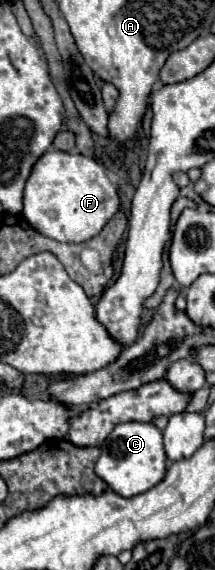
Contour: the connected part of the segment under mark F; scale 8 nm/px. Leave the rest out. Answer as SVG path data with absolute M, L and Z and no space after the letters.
M52 148L32 168L32 174L24 188L22 216L30 222L32 228L36 228L40 234L48 238L54 238L58 242L80 244L80 242L88 242L90 238L94 238L104 228L104 224L118 212L118 206L120 206L118 192L106 178L104 168L94 158L86 158L82 154L68 154L68 152Z

